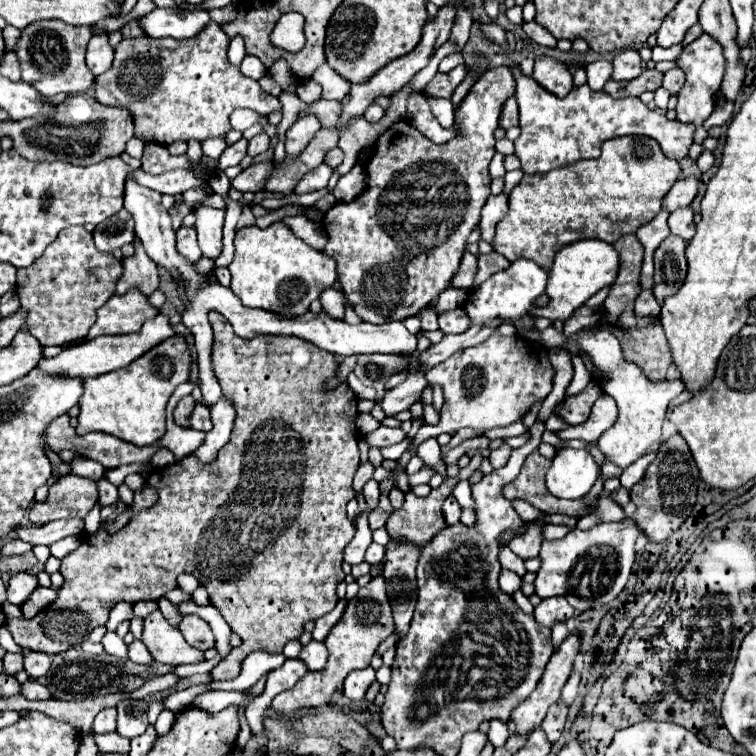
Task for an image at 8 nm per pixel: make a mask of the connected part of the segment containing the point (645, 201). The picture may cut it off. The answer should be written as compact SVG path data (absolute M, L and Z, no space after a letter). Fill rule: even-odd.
M624 136L612 138L602 144L602 156L598 160L578 160L564 168L550 170L546 174L522 176L520 184L510 192L508 214L498 222L494 236L494 250L506 256L510 262L518 258L528 258L540 268L550 270L554 254L580 238L598 238L614 244L620 236L634 234L640 226L648 224L660 212L660 200L678 180L680 164L666 158L656 140L648 136Z

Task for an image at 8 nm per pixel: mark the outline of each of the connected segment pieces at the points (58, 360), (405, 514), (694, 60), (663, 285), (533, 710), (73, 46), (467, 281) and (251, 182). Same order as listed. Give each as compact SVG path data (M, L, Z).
M162 312L148 320L140 332L132 332L132 334L124 334L124 336L98 336L98 338L92 338L84 344L78 344L78 346L72 346L72 348L66 348L62 354L58 354L56 358L50 358L50 360L40 360L40 368L46 370L46 372L56 372L56 374L64 374L64 376L80 376L80 378L90 378L90 376L100 376L100 374L106 374L106 372L112 372L112 370L120 370L124 366L128 366L132 360L140 358L142 354L146 354L150 348L158 346L160 342L172 338L176 332L168 320L168 316L164 316Z
M476 454L476 456L472 458L472 462L470 462L466 468L460 470L458 478L446 478L446 480L442 482L442 486L436 488L436 490L432 490L430 496L426 496L426 498L418 498L418 496L414 496L412 492L408 492L404 506L402 506L400 510L392 512L390 518L388 518L388 522L386 522L388 534L390 534L392 538L410 540L410 542L414 542L414 544L418 544L418 546L424 546L426 542L430 542L432 536L436 536L436 532L440 532L442 528L446 528L446 522L444 522L444 516L442 516L442 502L452 494L454 486L456 486L462 478L468 478L468 476L478 468L480 460L482 460L482 458Z
M702 34L698 40L688 44L682 54L676 58L676 64L684 70L686 82L682 90L678 92L678 104L676 104L676 114L680 122L692 122L696 124L696 142L702 142L708 132L702 128L704 120L712 114L714 110L714 98L720 90L720 82L724 76L724 54L722 54L722 44L718 40L712 40L712 36Z
M670 234L654 254L654 296L658 304L664 304L666 296L672 296L680 290L686 280L686 242Z
M572 632L552 654L550 664L546 666L536 690L532 692L530 698L520 702L516 710L512 712L512 724L510 730L516 734L526 734L534 728L540 726L544 720L548 708L558 702L560 692L566 684L566 680L572 674L574 668L574 658L580 650L580 634Z
M38 20L22 30L16 44L16 54L22 66L22 80L32 84L42 96L64 92L68 96L86 92L94 84L94 74L88 72L84 54L92 38L92 26L68 26L62 20Z
M464 252L462 262L460 262L460 268L458 268L456 276L452 278L452 286L454 286L454 288L470 290L476 272L478 272L478 258L476 258L472 252Z
M262 162L262 164L250 166L232 180L232 186L240 192L260 192L260 190L264 190L264 182L268 180L270 170L272 170L272 162Z

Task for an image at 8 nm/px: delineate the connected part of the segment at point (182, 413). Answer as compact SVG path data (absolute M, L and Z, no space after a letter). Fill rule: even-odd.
M184 396L184 398L178 402L176 410L174 410L174 422L184 428L184 422L186 422L186 418L188 418L188 414L190 414L190 408L194 408L194 406L196 406L196 400L194 400L192 396Z

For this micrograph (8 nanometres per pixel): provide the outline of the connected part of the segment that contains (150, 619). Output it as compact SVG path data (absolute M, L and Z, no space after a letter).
M152 612L144 618L142 642L156 662L162 664L196 664L204 660L204 652L192 648L180 634L178 628L170 626L162 612Z

